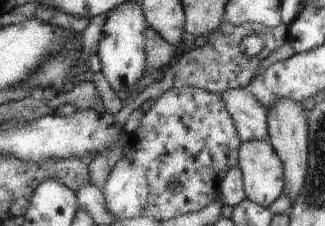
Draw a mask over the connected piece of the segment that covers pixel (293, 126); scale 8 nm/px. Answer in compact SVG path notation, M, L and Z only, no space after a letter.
M282 97L276 99L267 110L268 138L272 148L276 151L283 164L284 192L291 202L294 202L302 190L306 180L307 164L309 161L308 150L308 115L309 112L301 102Z

